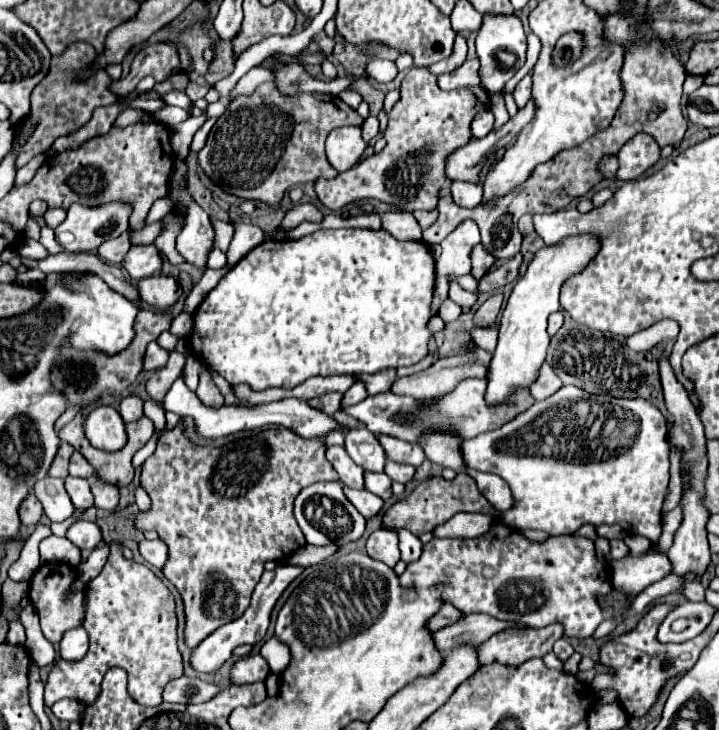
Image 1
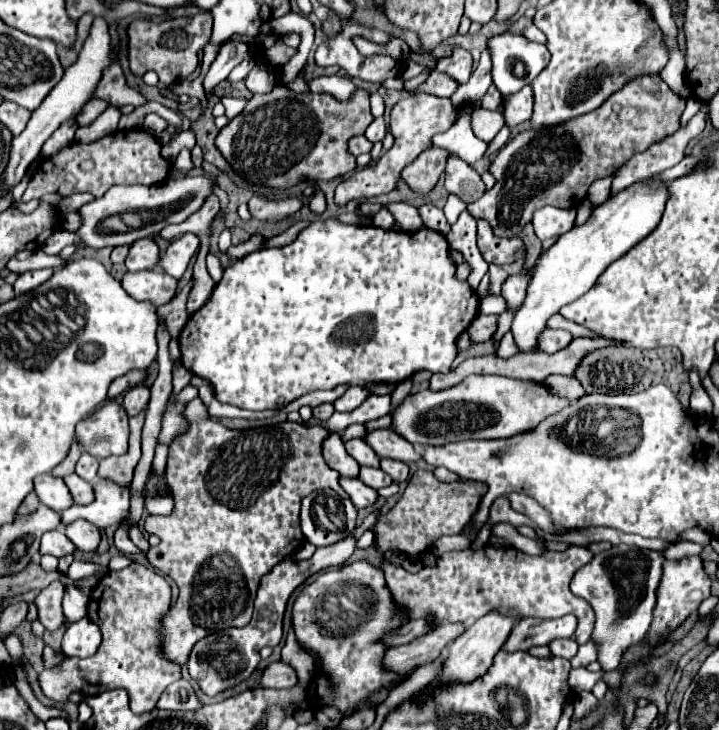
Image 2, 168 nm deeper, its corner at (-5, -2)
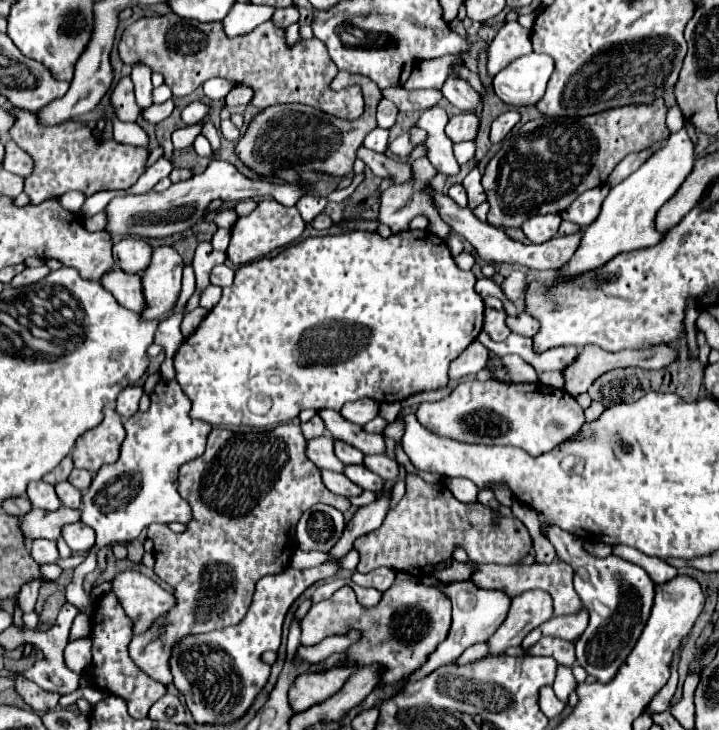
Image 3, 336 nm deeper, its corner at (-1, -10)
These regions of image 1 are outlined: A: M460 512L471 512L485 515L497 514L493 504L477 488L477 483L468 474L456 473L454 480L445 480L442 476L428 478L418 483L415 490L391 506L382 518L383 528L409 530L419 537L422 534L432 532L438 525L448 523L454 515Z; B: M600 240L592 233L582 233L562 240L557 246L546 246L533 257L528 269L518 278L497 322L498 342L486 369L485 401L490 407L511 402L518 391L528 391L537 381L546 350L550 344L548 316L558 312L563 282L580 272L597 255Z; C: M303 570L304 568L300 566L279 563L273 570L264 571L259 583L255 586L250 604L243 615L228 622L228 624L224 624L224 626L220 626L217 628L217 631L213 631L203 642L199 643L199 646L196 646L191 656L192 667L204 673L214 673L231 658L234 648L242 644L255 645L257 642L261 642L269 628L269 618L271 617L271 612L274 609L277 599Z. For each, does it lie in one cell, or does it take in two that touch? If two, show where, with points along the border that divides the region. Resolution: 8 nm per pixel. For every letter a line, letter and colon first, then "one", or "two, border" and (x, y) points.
A: one
B: one
C: one

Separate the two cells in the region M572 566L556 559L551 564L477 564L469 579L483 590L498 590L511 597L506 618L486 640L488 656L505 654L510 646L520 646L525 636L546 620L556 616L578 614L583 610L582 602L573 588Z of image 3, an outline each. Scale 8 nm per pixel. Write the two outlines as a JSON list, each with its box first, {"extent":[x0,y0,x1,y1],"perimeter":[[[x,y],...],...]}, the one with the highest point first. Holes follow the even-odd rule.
[{"extent":[469,559,583,617],"perimeter":[[[556,559],[551,564],[533,563],[527,566],[526,564],[477,564],[476,571],[469,579],[483,590],[498,590],[504,594],[515,598],[528,590],[545,590],[550,593],[553,606],[553,617],[565,616],[570,614],[578,614],[583,610],[582,602],[573,588],[574,572],[572,566],[563,560]]]},{"extent":[486,590,552,656],"perimeter":[[[528,590],[511,598],[506,618],[486,640],[488,656],[502,655],[510,646],[522,645],[528,633],[552,617],[552,598],[545,590]]]}]

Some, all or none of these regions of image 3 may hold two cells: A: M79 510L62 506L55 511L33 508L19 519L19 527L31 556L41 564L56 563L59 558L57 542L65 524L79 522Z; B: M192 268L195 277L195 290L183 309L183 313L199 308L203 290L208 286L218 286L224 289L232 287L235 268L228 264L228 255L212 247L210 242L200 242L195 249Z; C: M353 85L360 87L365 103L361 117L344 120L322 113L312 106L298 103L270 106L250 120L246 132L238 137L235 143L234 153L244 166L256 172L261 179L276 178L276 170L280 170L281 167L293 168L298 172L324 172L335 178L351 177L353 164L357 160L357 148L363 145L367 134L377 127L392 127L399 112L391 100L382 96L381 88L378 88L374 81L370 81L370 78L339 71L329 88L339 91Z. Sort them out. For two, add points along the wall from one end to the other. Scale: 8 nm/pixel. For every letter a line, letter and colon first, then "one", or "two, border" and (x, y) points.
A: two, border (55, 541), (47, 538), (36, 538), (29, 545)
B: two, border (227, 262), (217, 264), (209, 272), (208, 279), (211, 284)
C: two, border (383, 97), (375, 107), (374, 115), (377, 126)

